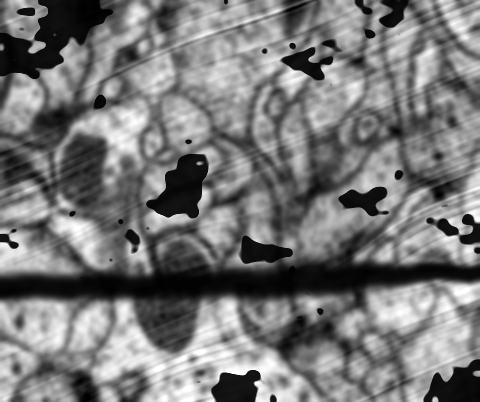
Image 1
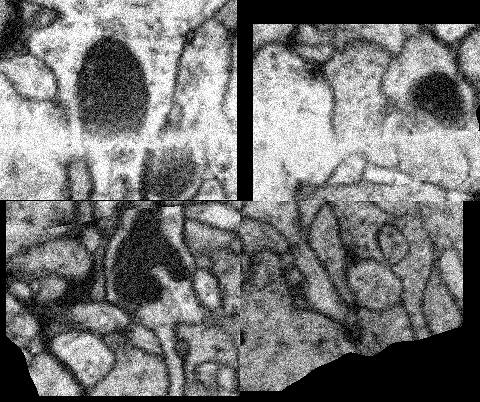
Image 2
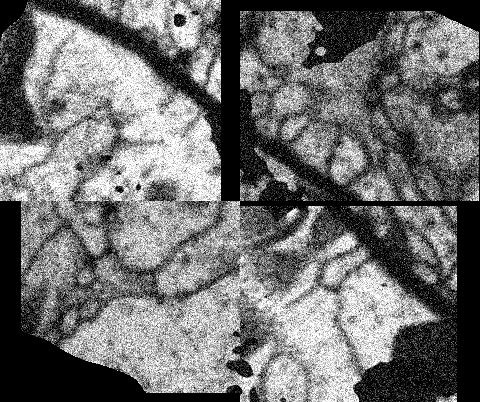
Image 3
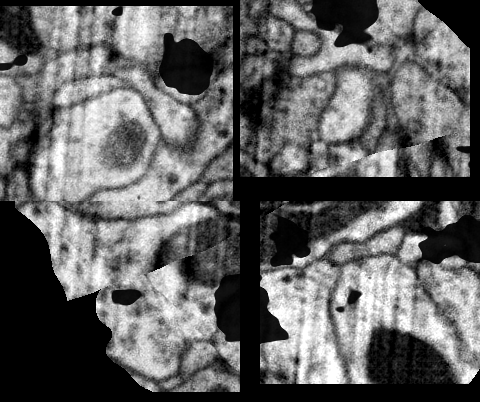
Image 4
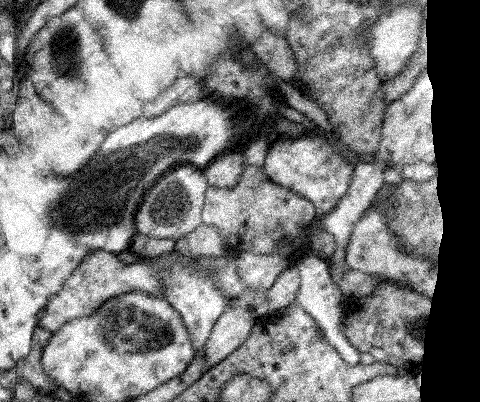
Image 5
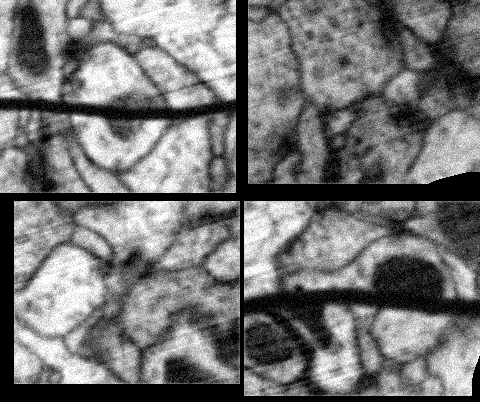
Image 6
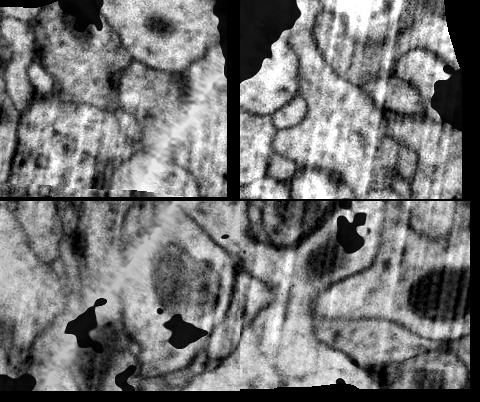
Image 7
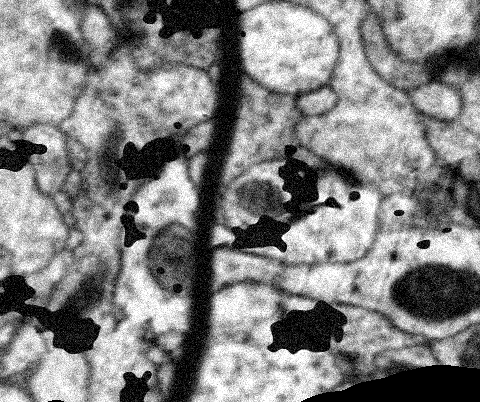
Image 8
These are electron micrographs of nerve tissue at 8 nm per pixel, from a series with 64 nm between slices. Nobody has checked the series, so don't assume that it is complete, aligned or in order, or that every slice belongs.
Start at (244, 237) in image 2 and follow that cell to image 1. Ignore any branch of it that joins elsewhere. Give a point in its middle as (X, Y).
(239, 168)

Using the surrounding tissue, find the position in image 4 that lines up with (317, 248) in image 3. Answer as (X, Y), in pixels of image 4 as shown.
(327, 222)

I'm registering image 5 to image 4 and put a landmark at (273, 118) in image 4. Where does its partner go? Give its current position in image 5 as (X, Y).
(246, 219)

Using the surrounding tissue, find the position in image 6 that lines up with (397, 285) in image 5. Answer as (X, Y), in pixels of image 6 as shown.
(414, 167)

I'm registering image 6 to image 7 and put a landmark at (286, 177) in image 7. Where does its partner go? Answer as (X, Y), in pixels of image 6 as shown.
(313, 381)

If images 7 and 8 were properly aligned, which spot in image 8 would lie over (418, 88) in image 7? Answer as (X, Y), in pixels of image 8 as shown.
(456, 96)

